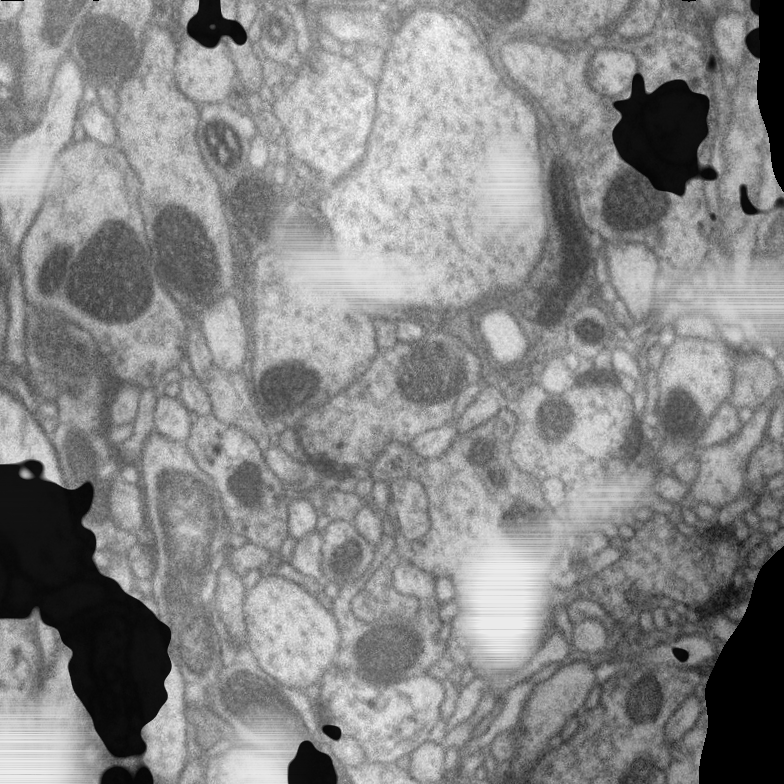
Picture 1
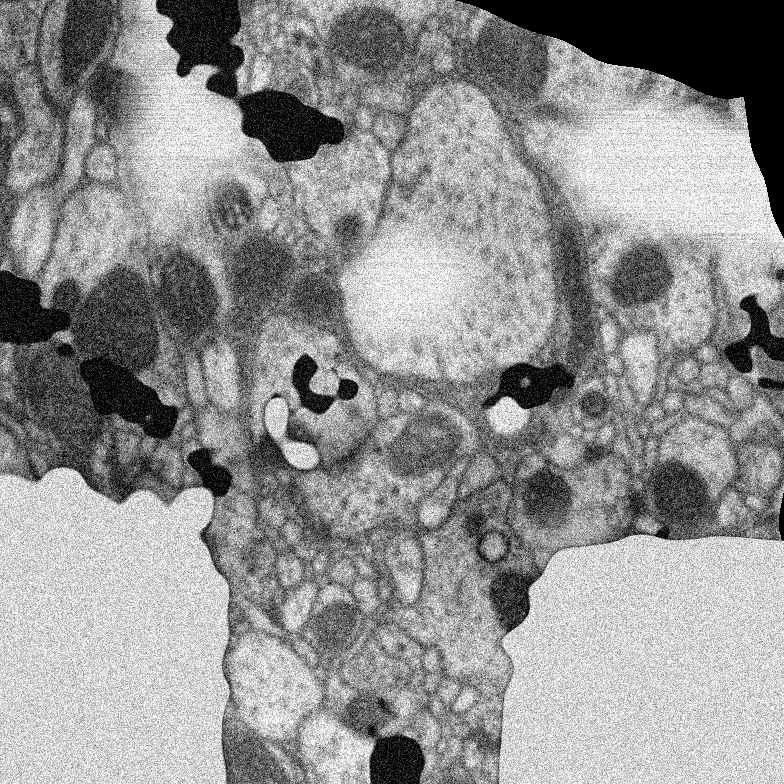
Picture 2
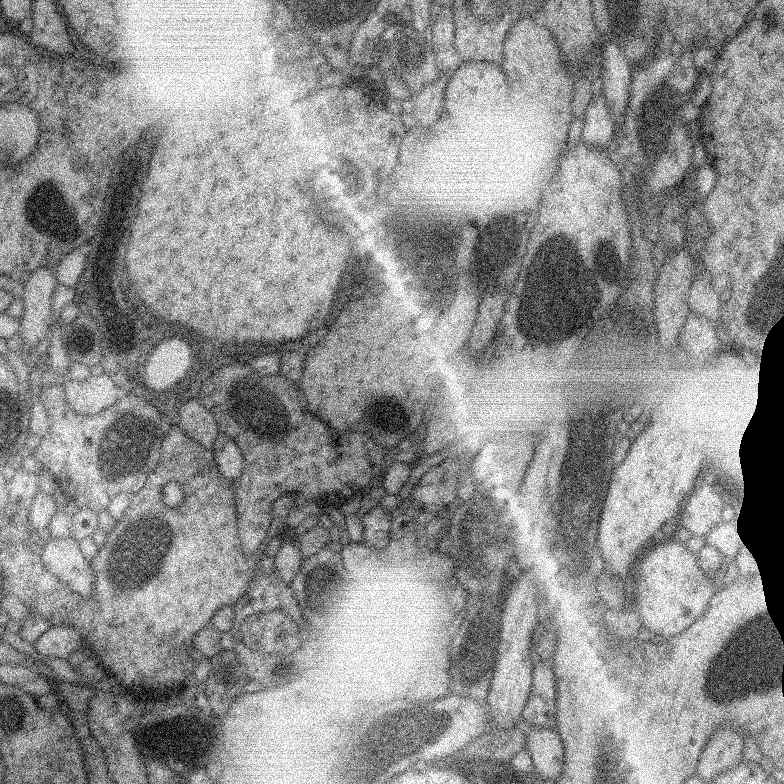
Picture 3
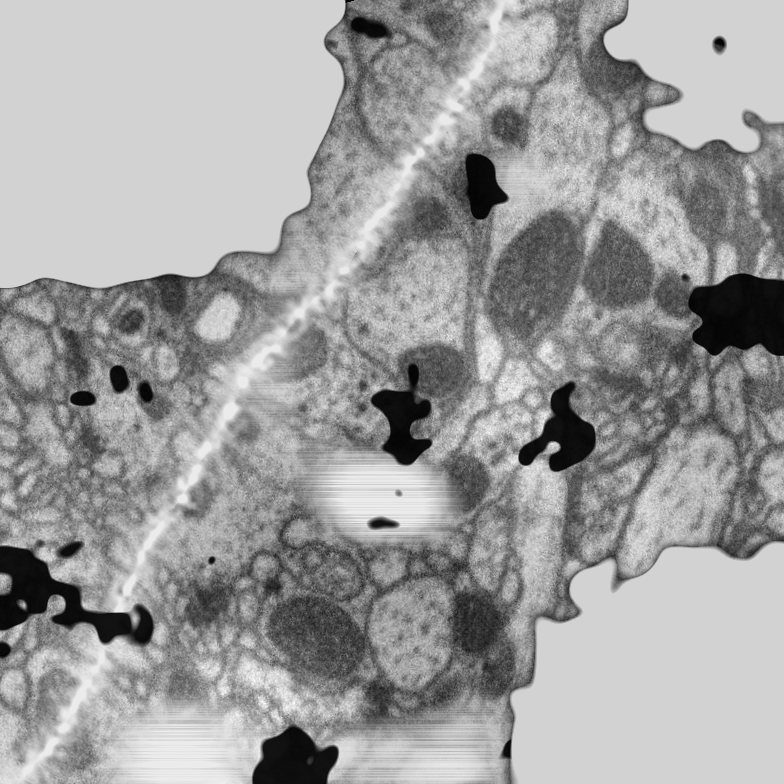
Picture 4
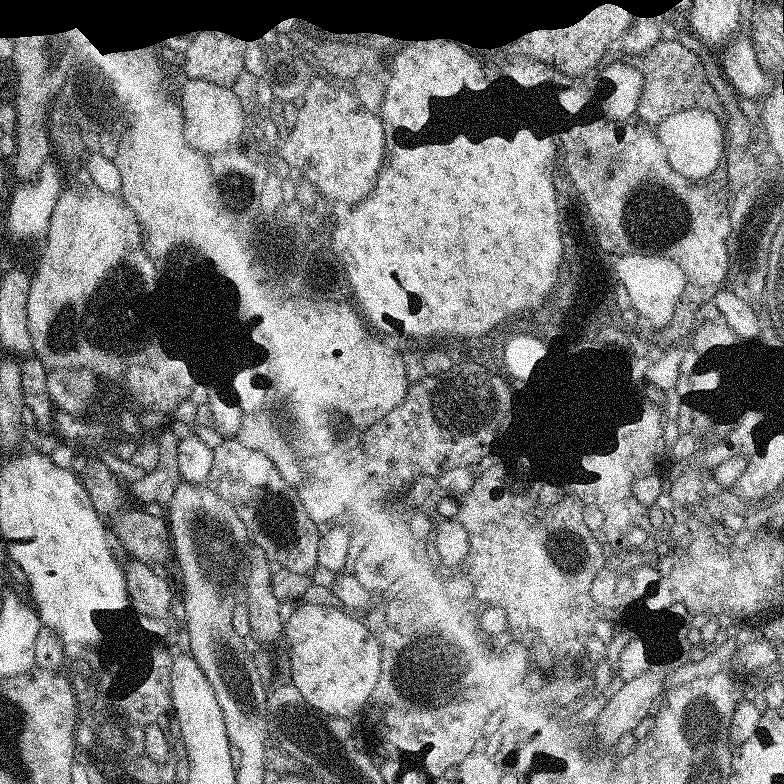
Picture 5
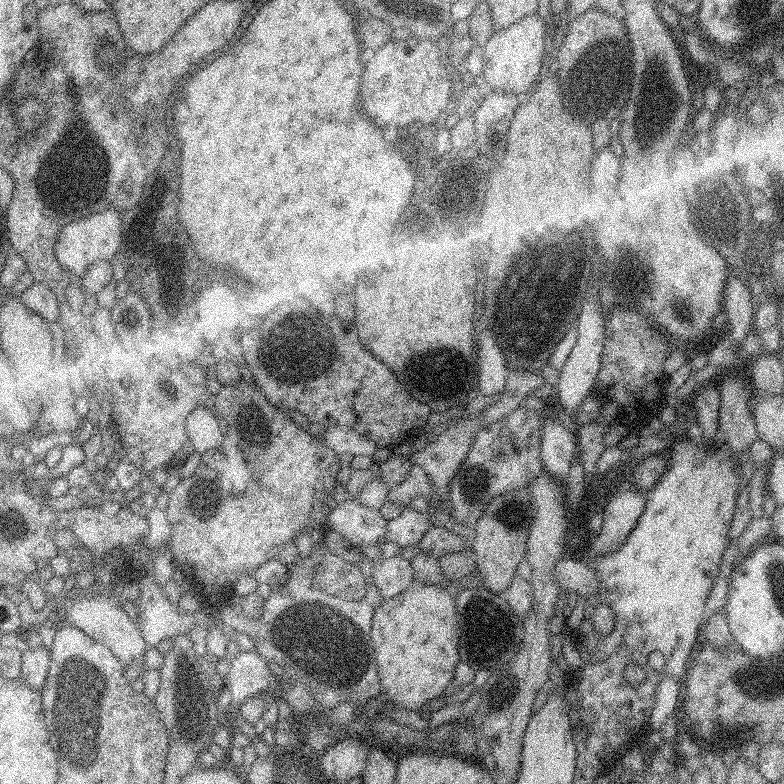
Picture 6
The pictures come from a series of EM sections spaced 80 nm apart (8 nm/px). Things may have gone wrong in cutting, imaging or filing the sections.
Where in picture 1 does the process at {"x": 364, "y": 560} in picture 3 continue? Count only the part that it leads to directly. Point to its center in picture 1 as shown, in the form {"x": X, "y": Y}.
{"x": 307, "y": 557}

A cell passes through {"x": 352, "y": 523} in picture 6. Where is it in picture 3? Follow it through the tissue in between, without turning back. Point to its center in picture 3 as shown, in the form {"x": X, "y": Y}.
{"x": 325, "y": 595}

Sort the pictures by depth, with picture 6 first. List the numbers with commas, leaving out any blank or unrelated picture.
6, 4, 5, 1, 2, 3

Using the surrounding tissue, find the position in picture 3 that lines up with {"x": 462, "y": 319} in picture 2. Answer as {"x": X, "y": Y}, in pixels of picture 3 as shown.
{"x": 226, "y": 270}

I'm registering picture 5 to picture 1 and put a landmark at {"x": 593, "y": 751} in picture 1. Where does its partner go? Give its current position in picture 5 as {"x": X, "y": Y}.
{"x": 653, "y": 772}

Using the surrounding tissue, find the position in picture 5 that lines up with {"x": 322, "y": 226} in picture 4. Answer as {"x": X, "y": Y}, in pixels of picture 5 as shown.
{"x": 415, "y": 263}

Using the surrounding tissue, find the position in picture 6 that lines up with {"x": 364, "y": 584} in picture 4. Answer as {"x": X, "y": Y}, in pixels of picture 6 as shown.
{"x": 371, "y": 588}

